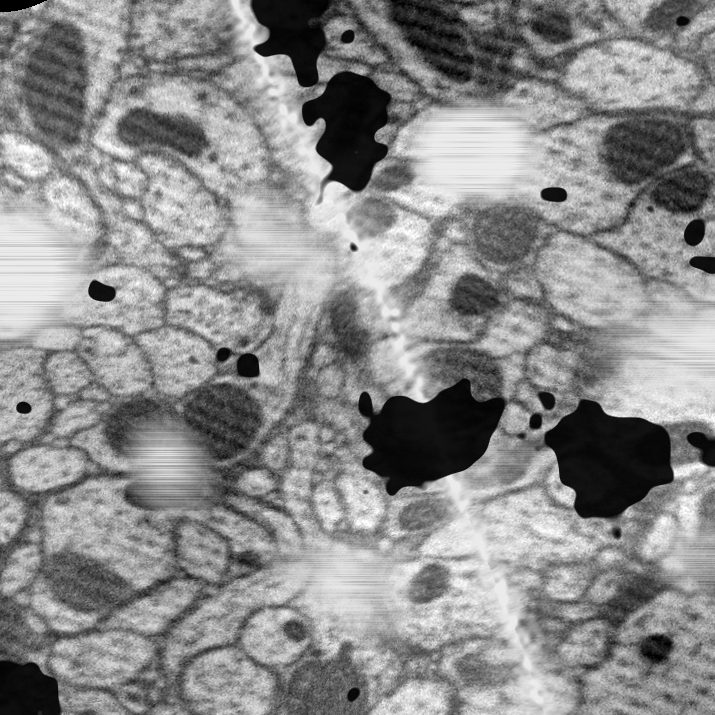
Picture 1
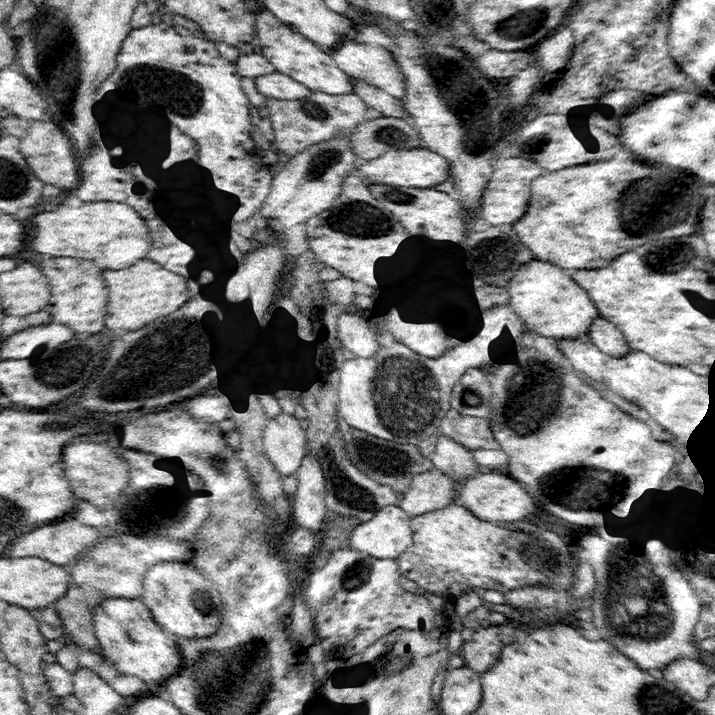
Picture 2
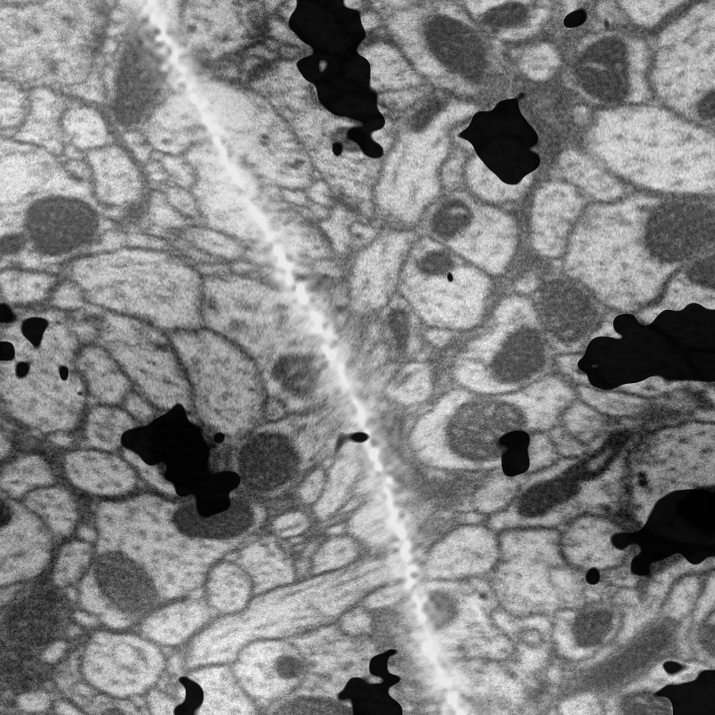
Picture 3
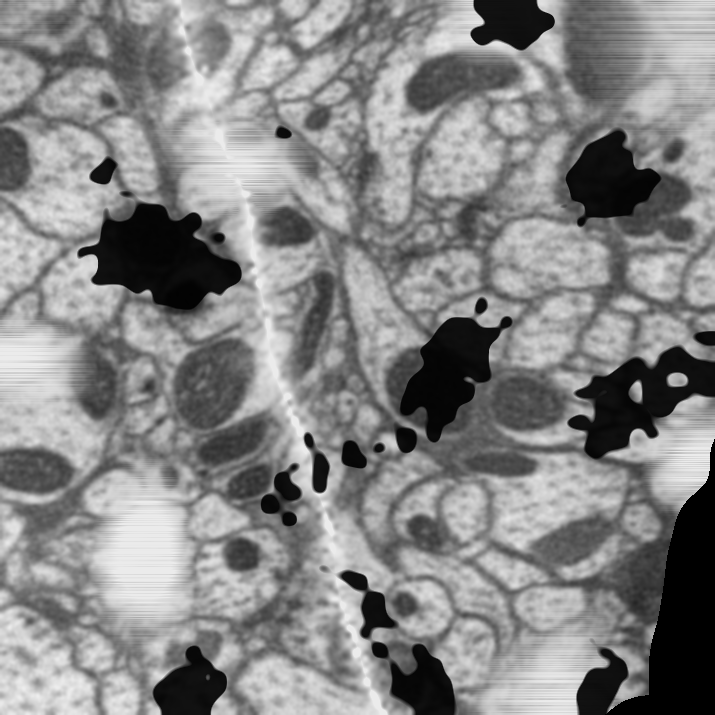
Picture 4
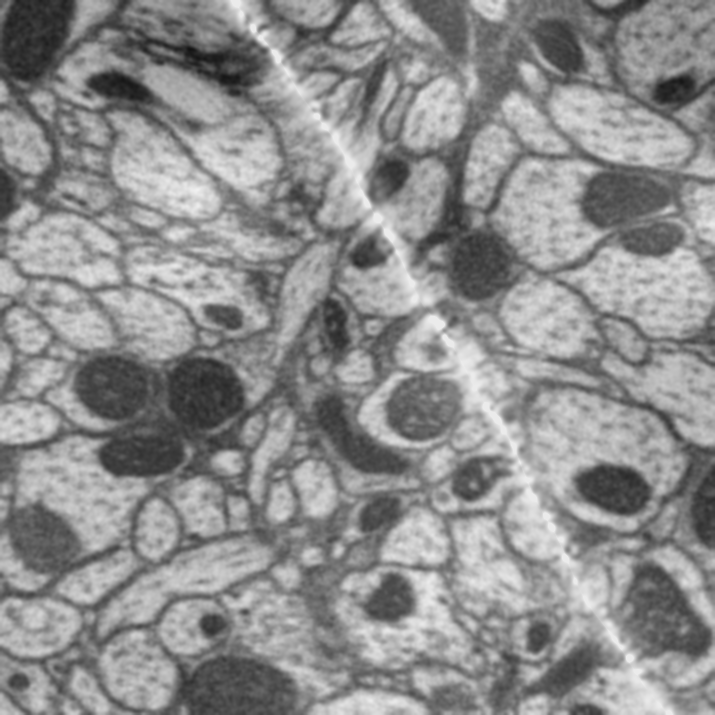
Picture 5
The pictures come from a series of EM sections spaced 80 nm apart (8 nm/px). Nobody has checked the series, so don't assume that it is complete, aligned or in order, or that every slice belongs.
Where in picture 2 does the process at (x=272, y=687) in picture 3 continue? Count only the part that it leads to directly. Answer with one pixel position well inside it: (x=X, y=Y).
(x=180, y=601)

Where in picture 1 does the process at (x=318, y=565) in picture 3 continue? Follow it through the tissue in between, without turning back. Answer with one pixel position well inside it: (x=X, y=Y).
(x=327, y=503)

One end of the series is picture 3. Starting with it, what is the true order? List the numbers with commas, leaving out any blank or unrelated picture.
3, 5, 1, 4, 2

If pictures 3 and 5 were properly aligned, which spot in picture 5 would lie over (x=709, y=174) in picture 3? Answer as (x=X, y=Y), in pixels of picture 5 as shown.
(x=655, y=155)

